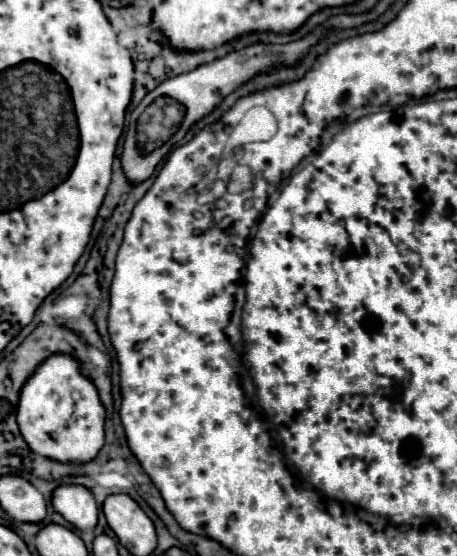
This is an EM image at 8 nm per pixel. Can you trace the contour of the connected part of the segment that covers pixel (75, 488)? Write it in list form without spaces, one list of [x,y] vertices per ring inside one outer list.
[[[60,485],[52,495],[54,509],[76,529],[94,529],[98,523],[98,505],[94,495],[80,485]]]

